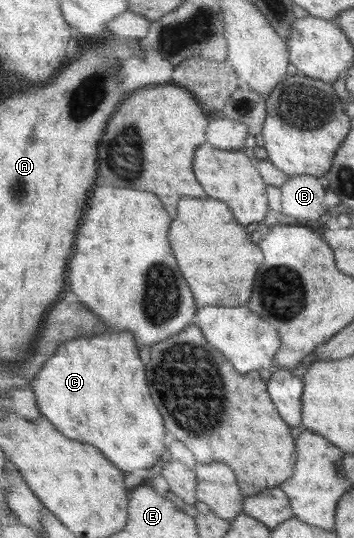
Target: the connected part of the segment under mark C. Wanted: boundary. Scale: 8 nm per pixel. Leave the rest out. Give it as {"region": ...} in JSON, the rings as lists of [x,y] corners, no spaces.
{"region":[[[110,331],[65,342],[58,354],[45,363],[45,369],[39,373],[33,385],[42,413],[67,437],[89,441],[91,445],[105,449],[104,453],[109,459],[125,472],[139,469],[149,472],[168,449],[165,419],[153,401],[145,361],[141,359],[133,332]]]}

